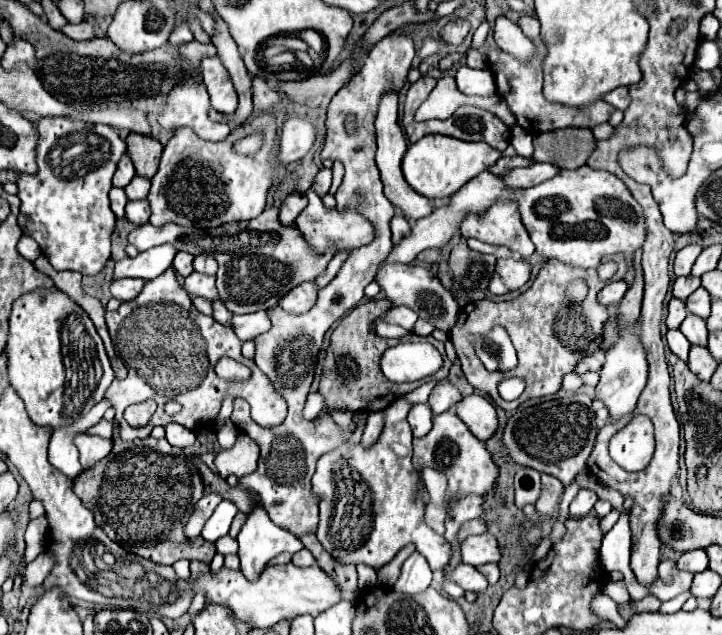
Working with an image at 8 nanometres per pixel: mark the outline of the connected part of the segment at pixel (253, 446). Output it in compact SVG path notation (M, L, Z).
M238 434L238 440L232 448L220 448L220 452L214 458L214 464L222 478L228 478L230 474L240 478L256 470L258 456L260 456L258 444L252 442L252 438L248 438L246 434Z

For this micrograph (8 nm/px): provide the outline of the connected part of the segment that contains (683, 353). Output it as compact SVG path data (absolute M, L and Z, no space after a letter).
M676 328L676 330L668 330L668 332L666 332L666 340L668 340L670 350L672 350L678 358L682 358L682 360L686 360L686 358L688 358L690 342L686 340L686 336L684 336L678 328Z

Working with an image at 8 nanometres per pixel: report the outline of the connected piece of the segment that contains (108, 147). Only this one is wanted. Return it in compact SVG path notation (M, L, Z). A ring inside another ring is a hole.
M64 116L42 118L42 120L38 122L38 130L40 130L40 142L38 142L38 168L40 168L40 170L38 170L38 174L34 174L34 176L22 174L22 176L18 178L18 190L20 190L20 192L18 192L18 198L22 200L18 224L20 224L20 228L22 228L24 234L32 236L32 238L40 244L44 256L50 260L50 264L52 264L56 270L74 270L74 272L80 272L80 274L98 274L98 272L106 266L106 262L108 262L108 258L110 258L110 234L112 234L112 230L114 230L116 216L114 216L114 212L110 210L108 192L110 192L110 188L112 188L112 176L114 176L114 172L116 172L116 164L118 164L120 156L126 152L126 142L118 136L118 132L116 132L112 126L74 122L72 118L64 118ZM74 136L78 136L78 138L82 138L82 140L76 142Z

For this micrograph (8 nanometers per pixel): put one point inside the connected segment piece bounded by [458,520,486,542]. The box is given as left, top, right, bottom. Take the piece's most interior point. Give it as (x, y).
(474, 526)

